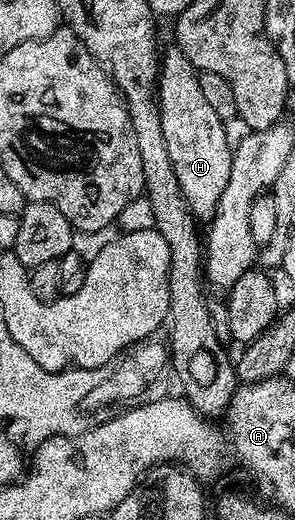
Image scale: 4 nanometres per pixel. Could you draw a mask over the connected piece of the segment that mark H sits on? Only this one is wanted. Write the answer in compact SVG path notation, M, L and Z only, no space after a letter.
M176 47L163 52L160 57L158 74L158 110L160 111L160 127L164 127L164 147L168 147L168 159L172 159L172 171L176 171L176 179L180 183L180 191L190 208L190 214L196 219L209 219L214 216L220 203L220 195L224 195L224 187L228 187L228 175L232 175L232 146L224 135L224 122L212 106L204 100L200 91L199 70Z

